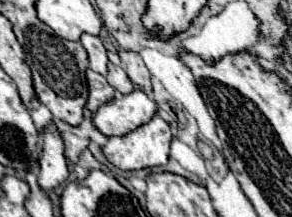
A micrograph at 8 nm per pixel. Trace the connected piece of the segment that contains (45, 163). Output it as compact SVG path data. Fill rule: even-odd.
M49 125L45 129L43 137L43 157L39 161L41 173L39 173L39 185L43 189L53 189L67 179L67 161L63 155L63 141L55 125Z

